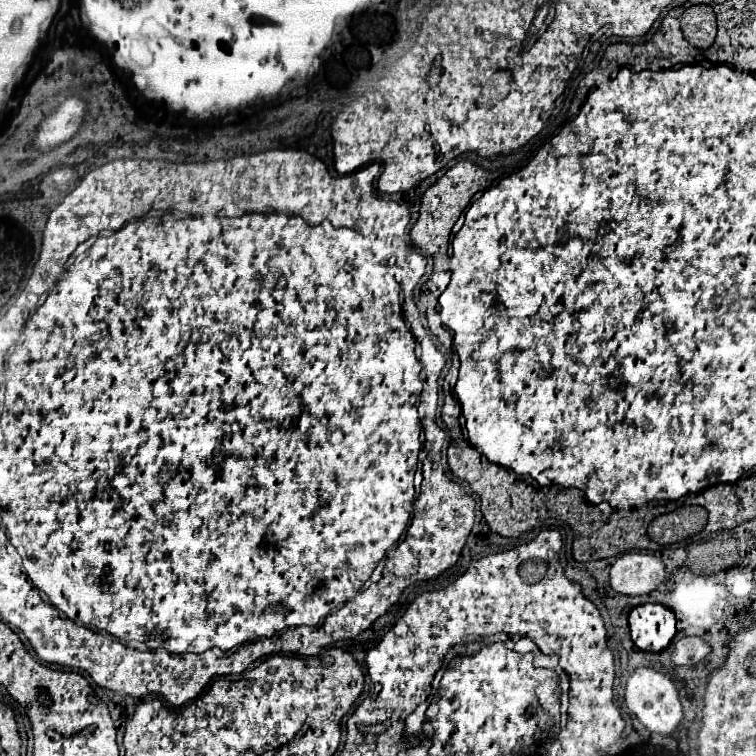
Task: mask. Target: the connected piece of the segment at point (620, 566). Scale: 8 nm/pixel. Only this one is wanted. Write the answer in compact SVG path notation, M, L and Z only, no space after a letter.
M625 553L611 567L611 587L621 595L649 595L665 581L665 565L653 553Z

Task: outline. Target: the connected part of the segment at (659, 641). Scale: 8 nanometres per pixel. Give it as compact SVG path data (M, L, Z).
M659 603L637 605L629 613L629 629L633 643L651 653L663 651L671 643L671 635L677 633L673 611Z

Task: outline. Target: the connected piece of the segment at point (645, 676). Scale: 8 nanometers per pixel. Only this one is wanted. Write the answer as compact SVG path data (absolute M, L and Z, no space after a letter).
M637 667L633 671L633 675L627 679L625 705L651 733L669 735L677 729L677 725L681 723L681 717L683 717L683 709L681 709L679 695L677 695L673 681L667 675L651 669L651 667Z

